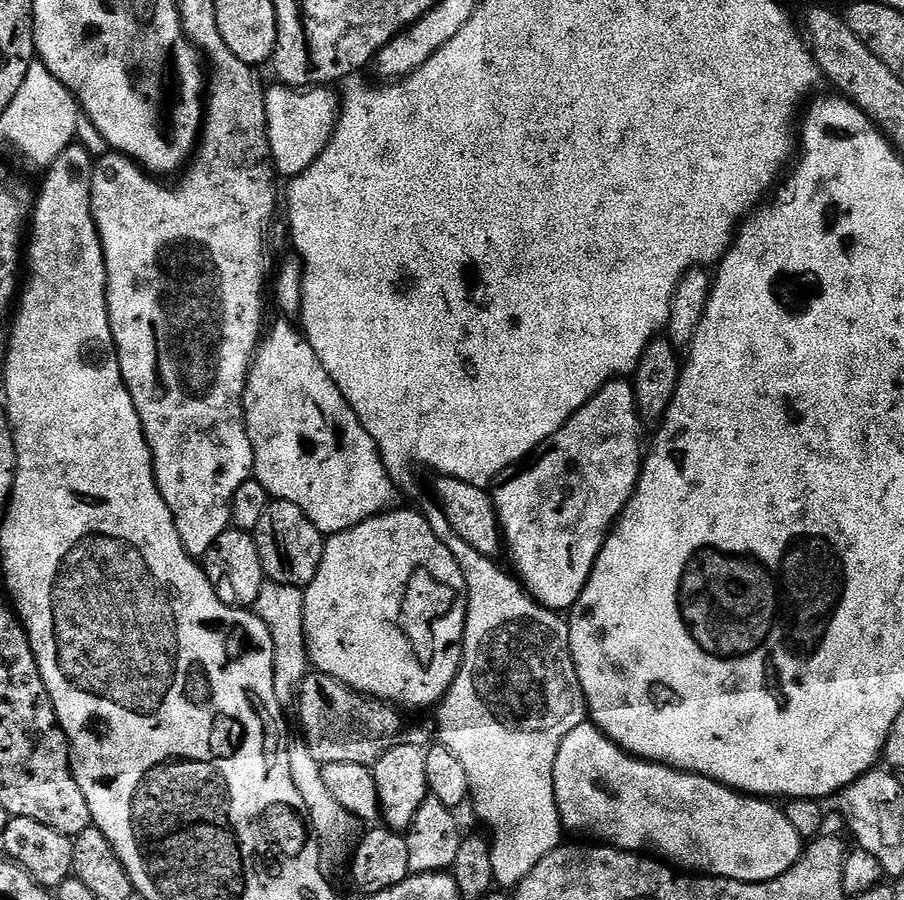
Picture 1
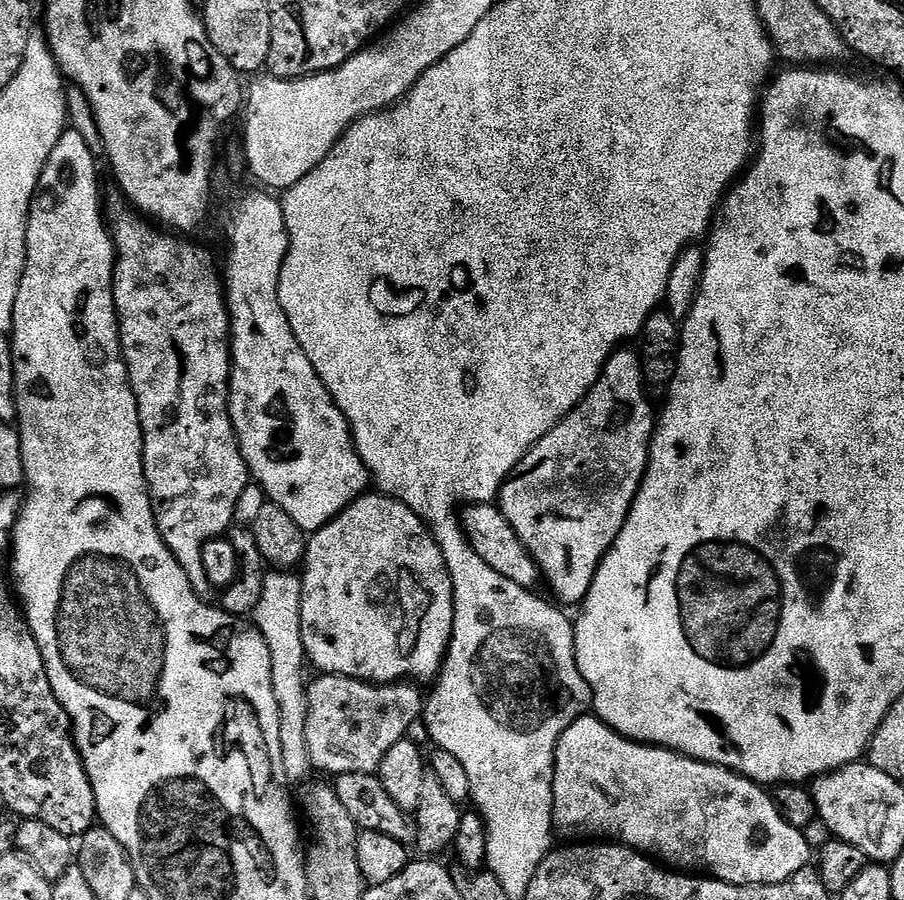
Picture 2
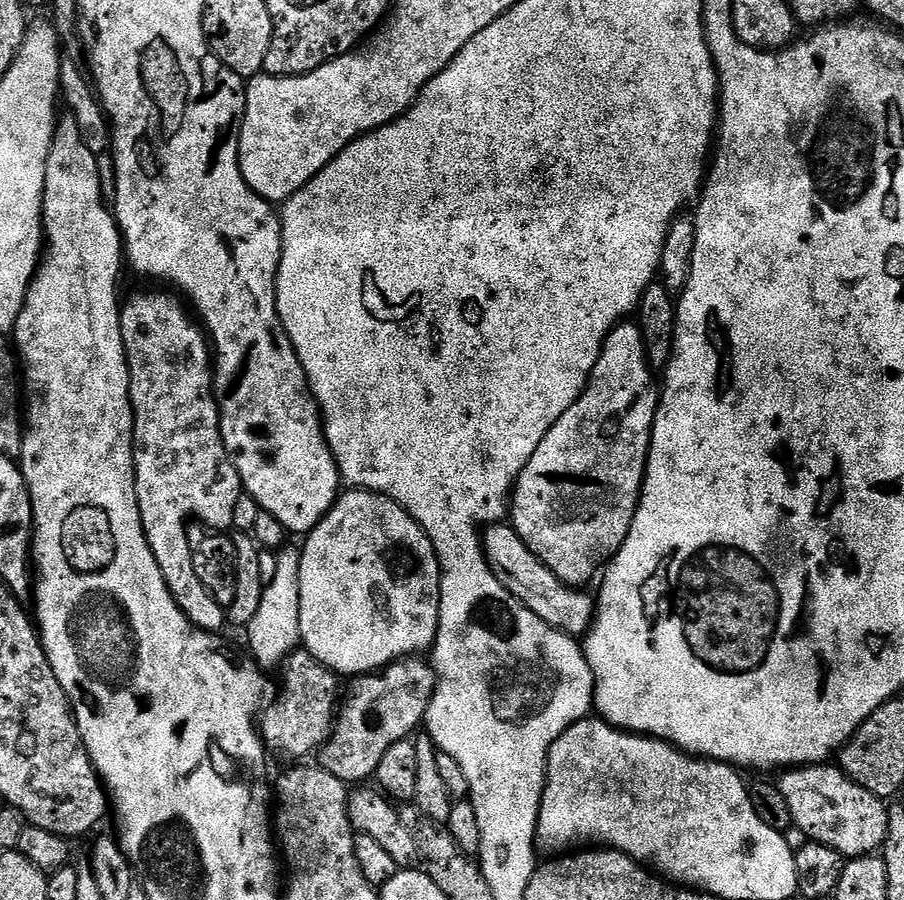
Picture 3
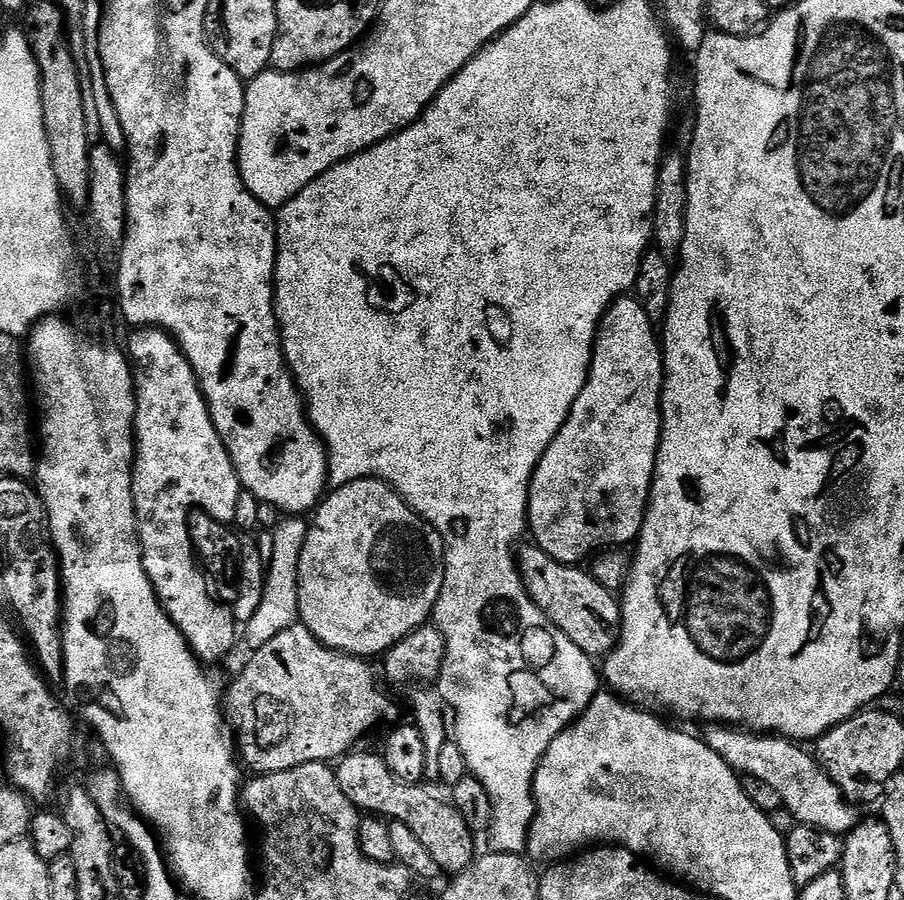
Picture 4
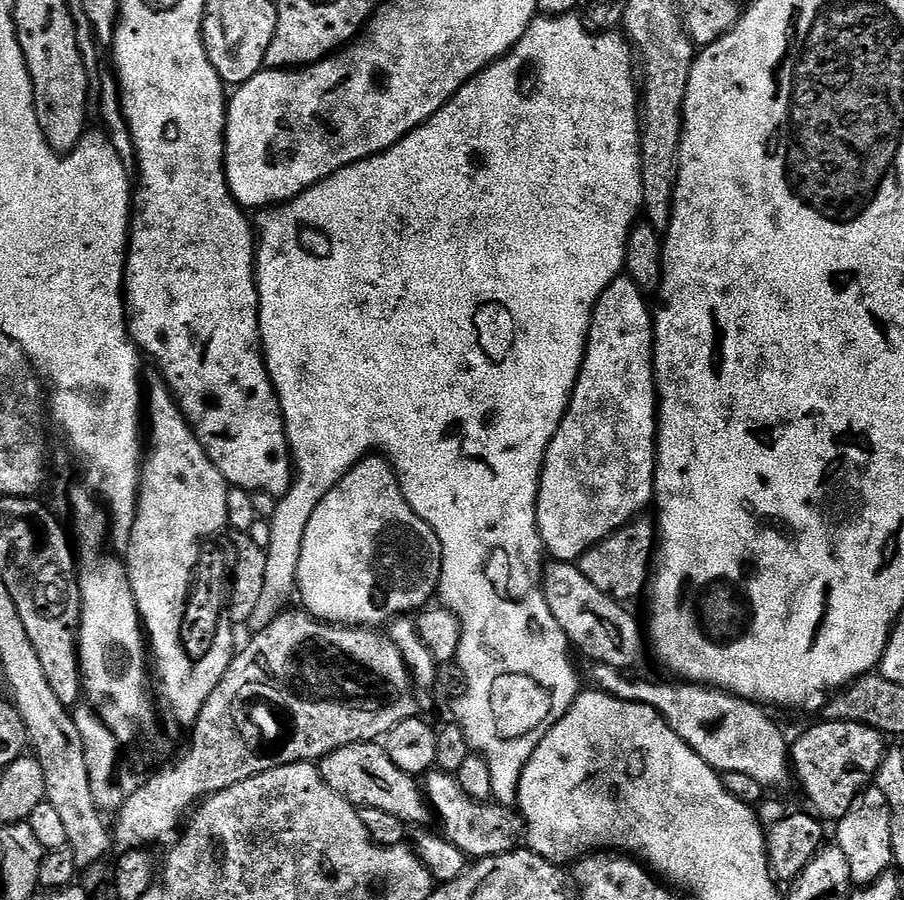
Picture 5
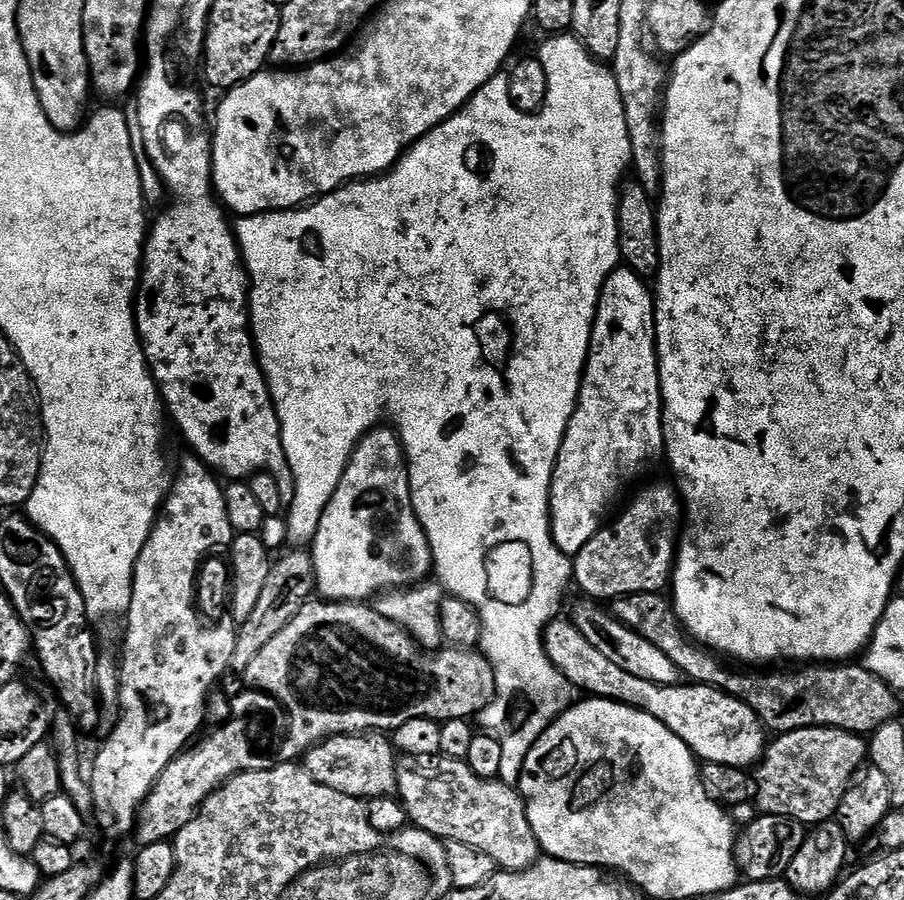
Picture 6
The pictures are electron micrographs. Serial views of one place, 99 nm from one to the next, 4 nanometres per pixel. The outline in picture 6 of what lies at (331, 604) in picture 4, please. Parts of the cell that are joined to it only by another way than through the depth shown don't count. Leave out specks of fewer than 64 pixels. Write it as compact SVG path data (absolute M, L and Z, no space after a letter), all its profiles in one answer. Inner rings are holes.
M376 426L361 435L338 490L334 490L326 510L320 515L310 555L316 571L316 592L329 602L368 602L389 590L425 583L433 575L430 542L412 505L408 461L404 458L400 437L391 427Z

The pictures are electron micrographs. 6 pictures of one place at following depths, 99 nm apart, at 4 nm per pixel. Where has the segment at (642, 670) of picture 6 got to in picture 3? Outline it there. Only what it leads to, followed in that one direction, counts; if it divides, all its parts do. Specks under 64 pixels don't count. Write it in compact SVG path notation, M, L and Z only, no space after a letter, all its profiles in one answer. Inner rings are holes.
M501 522L489 524L482 532L484 557L488 560L490 570L510 590L518 602L522 602L538 618L542 618L552 628L566 633L567 636L580 638L592 627L592 621L596 619L597 601L592 600L579 587L563 584L554 574L554 570L546 567L540 559L532 553L522 542L520 535L512 528L511 523Z

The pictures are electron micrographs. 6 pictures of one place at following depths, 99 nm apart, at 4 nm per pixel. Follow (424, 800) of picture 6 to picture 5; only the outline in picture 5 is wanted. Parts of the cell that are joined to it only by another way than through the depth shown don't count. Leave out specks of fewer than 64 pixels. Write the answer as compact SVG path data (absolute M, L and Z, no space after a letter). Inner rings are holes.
M433 770L427 773L422 787L435 819L437 821L440 819L441 826L439 827L442 829L442 834L450 842L454 842L465 856L469 858L501 856L517 847L516 824L518 828L518 820L515 815L512 817L508 813L511 811L505 805L471 797L451 772Z

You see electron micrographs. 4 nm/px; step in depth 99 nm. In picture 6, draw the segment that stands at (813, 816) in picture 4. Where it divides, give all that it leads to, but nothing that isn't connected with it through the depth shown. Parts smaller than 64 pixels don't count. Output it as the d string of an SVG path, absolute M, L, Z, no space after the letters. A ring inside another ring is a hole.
M557 618L544 629L544 649L548 661L572 683L573 689L580 691L581 688L589 697L617 700L620 704L648 712L677 734L682 742L686 742L699 761L746 770L763 759L768 744L766 729L750 706L740 699L712 685L691 682L658 685L646 682L635 674L626 674L622 666L606 658L606 654L594 650L594 646L582 638L576 625L568 618Z

